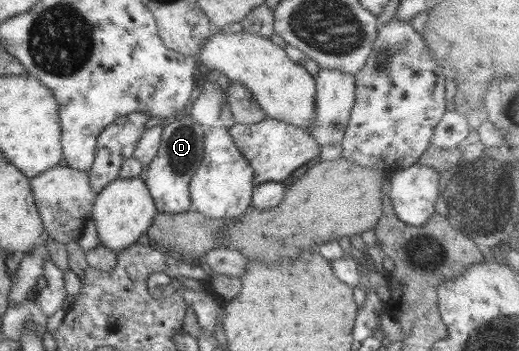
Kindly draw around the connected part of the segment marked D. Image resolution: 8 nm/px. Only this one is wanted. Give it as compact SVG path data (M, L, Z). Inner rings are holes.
M189 116L179 117L164 127L161 145L157 155L148 163L147 179L144 180L159 212L176 214L192 209L188 185L203 159L205 132L206 127L194 123Z

